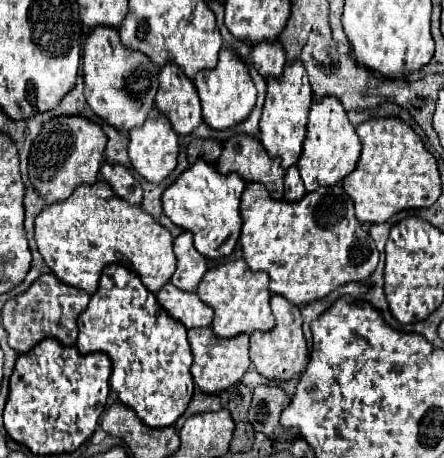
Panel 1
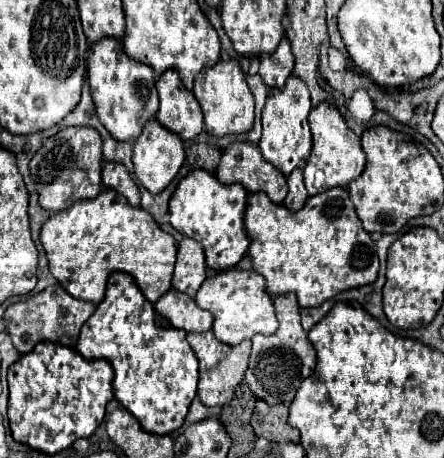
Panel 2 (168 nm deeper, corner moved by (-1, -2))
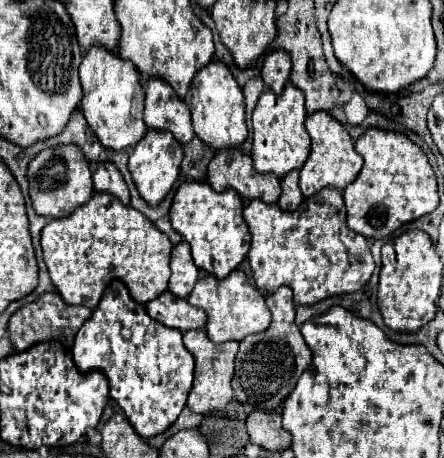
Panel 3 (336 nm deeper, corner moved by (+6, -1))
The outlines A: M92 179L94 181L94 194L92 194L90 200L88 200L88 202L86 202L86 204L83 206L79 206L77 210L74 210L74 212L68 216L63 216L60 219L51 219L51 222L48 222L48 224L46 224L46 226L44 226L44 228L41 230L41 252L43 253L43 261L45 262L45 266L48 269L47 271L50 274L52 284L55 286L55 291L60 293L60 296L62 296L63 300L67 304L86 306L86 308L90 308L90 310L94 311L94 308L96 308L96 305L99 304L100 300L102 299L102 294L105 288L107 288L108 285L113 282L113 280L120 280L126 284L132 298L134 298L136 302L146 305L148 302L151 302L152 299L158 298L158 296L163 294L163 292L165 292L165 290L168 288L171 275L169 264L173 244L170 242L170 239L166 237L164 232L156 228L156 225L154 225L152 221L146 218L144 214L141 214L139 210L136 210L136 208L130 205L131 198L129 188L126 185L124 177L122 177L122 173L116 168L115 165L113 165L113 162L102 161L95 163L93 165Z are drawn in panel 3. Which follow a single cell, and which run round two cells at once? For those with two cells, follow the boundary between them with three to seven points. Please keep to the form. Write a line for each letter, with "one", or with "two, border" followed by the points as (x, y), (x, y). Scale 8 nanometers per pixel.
A: two, border (94, 191), (109, 192), (124, 204), (129, 205)

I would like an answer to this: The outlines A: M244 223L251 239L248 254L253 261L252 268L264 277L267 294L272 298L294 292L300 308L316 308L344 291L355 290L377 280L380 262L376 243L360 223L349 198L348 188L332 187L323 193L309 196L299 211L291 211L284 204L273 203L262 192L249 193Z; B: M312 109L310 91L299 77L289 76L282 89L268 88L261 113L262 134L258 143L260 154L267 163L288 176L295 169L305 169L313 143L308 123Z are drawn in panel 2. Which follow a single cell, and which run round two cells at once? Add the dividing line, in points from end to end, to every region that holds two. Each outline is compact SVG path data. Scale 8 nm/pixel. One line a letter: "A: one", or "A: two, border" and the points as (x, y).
A: one
B: one

